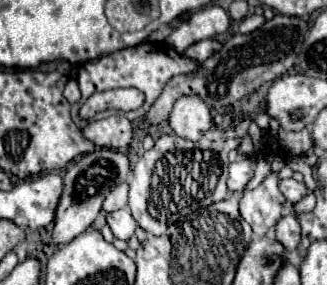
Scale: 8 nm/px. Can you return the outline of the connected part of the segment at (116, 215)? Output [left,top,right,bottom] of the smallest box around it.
[106,209,136,241]

